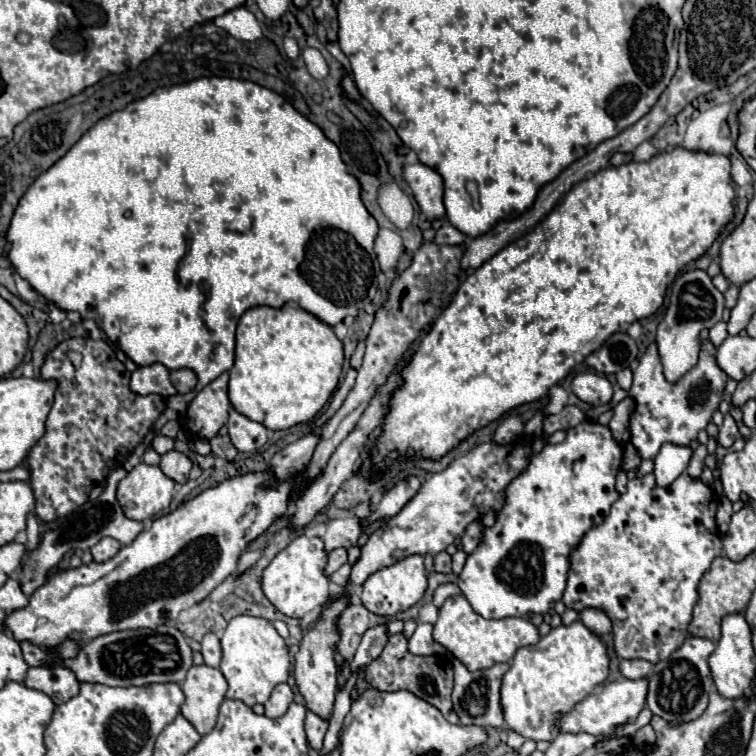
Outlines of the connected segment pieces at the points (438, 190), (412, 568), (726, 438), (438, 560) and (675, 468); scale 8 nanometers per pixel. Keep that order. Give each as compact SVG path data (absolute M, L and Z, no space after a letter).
M406 164L404 166L404 180L408 182L420 212L426 216L426 220L438 220L444 218L444 184L436 170L424 166L424 164Z
M418 554L408 556L408 558L404 558L392 566L386 566L386 568L370 574L362 586L364 586L362 604L370 612L376 612L382 616L392 616L396 612L404 612L424 596L424 590L428 586L426 570L424 570L424 558Z
M726 414L724 416L724 424L720 426L720 434L718 434L718 442L722 444L722 446L732 446L734 444L734 440L738 438L738 426L736 426L736 422L734 422L734 418L730 416L730 414Z
M440 552L438 556L434 556L434 570L436 572L452 572L450 568L450 554L448 552Z
M662 444L658 456L654 458L654 472L652 472L656 478L656 486L668 486L682 472L686 472L690 456L692 456L692 450L688 446Z

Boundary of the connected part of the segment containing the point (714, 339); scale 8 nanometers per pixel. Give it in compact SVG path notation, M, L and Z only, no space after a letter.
M720 320L716 326L710 328L710 342L714 346L720 346L726 336L728 336L728 330L726 330L726 322L724 320Z

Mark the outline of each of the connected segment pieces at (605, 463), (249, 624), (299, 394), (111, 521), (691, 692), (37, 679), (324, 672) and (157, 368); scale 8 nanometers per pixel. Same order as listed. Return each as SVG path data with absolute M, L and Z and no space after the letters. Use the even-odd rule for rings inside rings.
M582 422L574 428L568 430L566 440L560 444L546 444L542 452L532 456L532 462L528 466L526 472L522 472L516 480L512 480L512 484L506 488L506 506L500 510L500 514L496 516L496 524L492 528L484 530L484 538L480 542L480 546L468 556L466 566L462 570L462 574L458 576L458 588L462 590L462 594L468 598L468 602L472 604L474 612L478 612L484 618L508 618L508 616L526 616L528 612L534 614L546 614L554 602L558 602L562 598L564 592L564 580L568 576L568 552L580 542L580 536L584 536L584 532L588 532L588 528L592 528L592 524L600 524L600 520L604 520L604 516L608 516L612 504L620 498L620 494L614 488L616 482L616 472L620 470L622 464L622 448L620 444L616 444L616 440L612 440L612 432L608 426L602 426L598 422Z
M234 616L222 636L222 664L220 672L228 682L226 698L242 700L248 706L264 704L274 686L286 682L290 676L290 654L286 642L280 638L272 622L256 616Z
M288 302L280 308L248 308L240 316L236 328L236 358L234 366L230 368L228 396L238 412L244 412L244 416L252 416L252 420L260 420L260 424L264 424L268 430L288 430L300 422L312 420L322 410L322 406L338 386L342 362L342 342L336 338L332 326L302 310L298 304Z
M106 484L106 490L100 494L98 500L90 500L86 502L84 506L80 506L76 512L72 512L70 516L66 518L60 518L50 530L46 530L42 536L40 536L40 542L34 550L28 550L24 554L24 560L22 560L22 566L18 570L18 584L22 588L22 592L26 596L30 596L36 588L40 588L46 578L48 578L48 572L58 566L58 562L64 558L64 554L74 546L74 548L84 548L88 550L90 546L94 546L100 538L104 536L110 536L110 538L116 538L120 544L130 544L138 534L142 532L142 522L136 522L136 520L128 520L124 514L122 514L122 508L116 500L116 484Z
M688 636L684 644L672 652L666 660L654 664L654 670L648 674L648 696L646 706L652 714L672 722L672 720L696 720L708 704L708 694L714 688L712 674L708 668L708 656L714 652L714 642L706 638Z
M66 666L30 668L24 684L28 688L48 694L54 700L54 704L62 704L80 692L80 682L76 674Z
M336 600L336 604L332 604L332 608L324 608L322 614L322 622L318 624L310 624L306 636L302 638L300 650L294 658L294 676L296 676L296 684L306 700L306 708L314 714L318 714L322 720L328 720L332 716L334 710L334 698L338 692L338 682L334 676L338 676L336 670L336 662L334 662L334 650L336 650L336 628L332 628L332 616L336 616L336 608L340 608L340 600Z
M150 364L140 366L132 372L130 388L136 394L160 394L160 396L174 396L176 388L170 382L170 370L164 364Z

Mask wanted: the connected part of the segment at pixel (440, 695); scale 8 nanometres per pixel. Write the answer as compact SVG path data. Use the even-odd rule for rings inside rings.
M392 634L388 644L384 646L384 652L366 668L366 680L372 688L382 692L396 692L396 690L408 690L416 694L418 698L434 704L444 716L452 710L452 672L448 666L440 664L434 656L414 656L408 652L408 640L404 634Z

